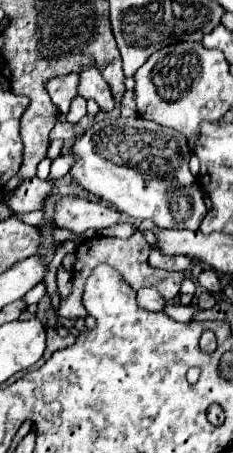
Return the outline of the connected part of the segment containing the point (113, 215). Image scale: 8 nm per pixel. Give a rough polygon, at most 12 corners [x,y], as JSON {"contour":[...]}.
{"contour":[[64,196],[52,220],[74,234],[118,224],[120,212]]}

